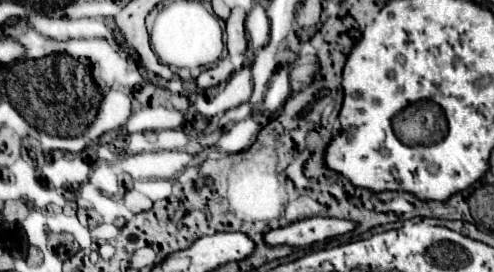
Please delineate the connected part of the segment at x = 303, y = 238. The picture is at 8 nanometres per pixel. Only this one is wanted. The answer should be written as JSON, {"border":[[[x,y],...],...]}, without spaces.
{"border":[[[312,217],[288,223],[278,229],[270,229],[264,235],[264,243],[268,247],[278,245],[310,245],[316,241],[324,241],[328,237],[336,237],[342,233],[348,233],[356,227],[356,223],[350,223],[346,219],[332,219],[332,217]]]}

